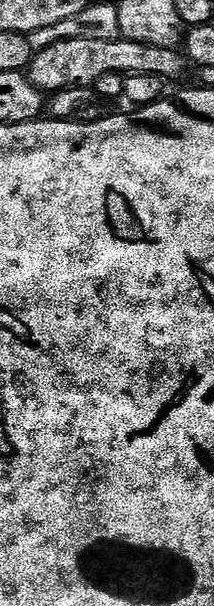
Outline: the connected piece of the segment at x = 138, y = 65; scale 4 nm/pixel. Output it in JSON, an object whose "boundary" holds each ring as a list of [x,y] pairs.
{"boundary":[[[123,37],[110,41],[71,39],[50,45],[50,49],[35,52],[32,64],[28,66],[26,78],[39,91],[55,93],[75,87],[95,88],[98,77],[106,77],[106,73],[118,73],[122,76],[150,73],[154,77],[172,81],[178,78],[184,70],[189,70],[189,67],[187,58],[175,47],[146,45],[142,41],[130,41]]]}

